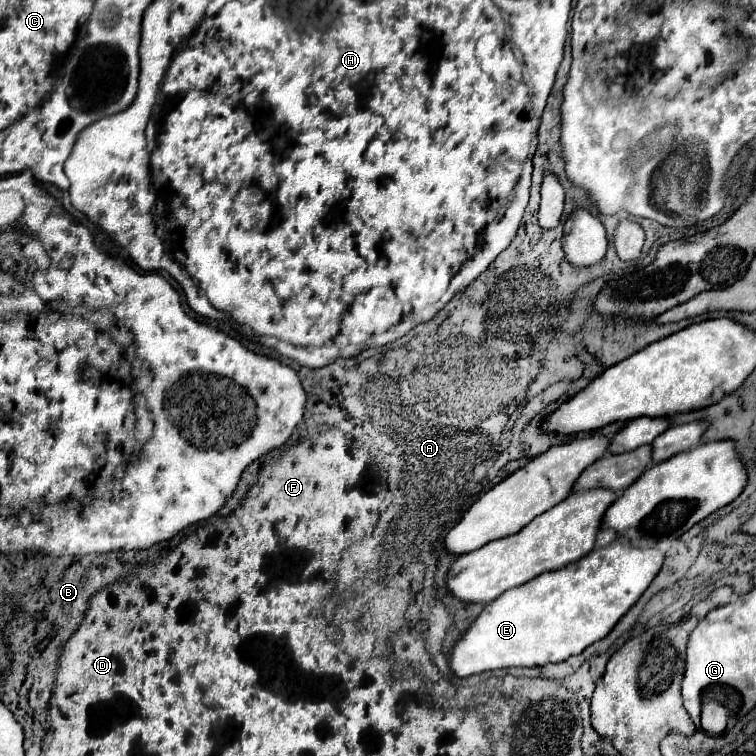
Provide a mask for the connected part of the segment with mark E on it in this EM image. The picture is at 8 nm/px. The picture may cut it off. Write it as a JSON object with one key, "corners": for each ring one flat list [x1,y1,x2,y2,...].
{"corners":[[615,539,607,547,593,549,589,555,563,569,541,573,525,585,505,591,499,599,485,605,483,613,475,619,463,639,455,645,451,653,451,669,457,677,469,677,493,669,539,667,545,663,559,663,567,657,579,655,589,645,603,639,617,625,617,621,637,603,637,599,645,593,645,589,661,571,663,559,665,555,659,549,633,547]]}

